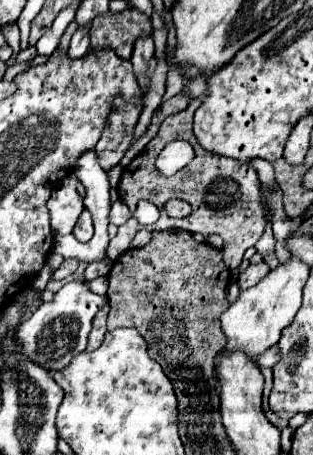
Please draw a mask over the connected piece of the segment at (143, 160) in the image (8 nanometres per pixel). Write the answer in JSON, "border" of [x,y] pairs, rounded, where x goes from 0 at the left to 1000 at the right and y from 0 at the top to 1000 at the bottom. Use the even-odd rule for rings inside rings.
{"border":[[[604,229],[585,246],[546,251],[534,255],[514,277],[508,290],[495,295],[495,303],[470,316],[470,325],[438,338],[438,347],[393,374],[387,387],[387,404],[380,404],[380,431],[387,444],[399,444],[412,453],[419,466],[431,466],[431,453],[444,440],[482,440],[489,448],[502,448],[502,457],[514,462],[514,479],[489,492],[502,497],[502,505],[527,505],[527,501],[591,501],[604,510],[636,510],[649,519],[668,514],[700,514],[712,523],[712,576],[751,593],[770,571],[776,558],[796,541],[815,541],[815,532],[834,523],[847,497],[853,497],[853,457],[834,444],[834,426],[827,426],[827,387],[815,378],[815,369],[802,369],[796,360],[770,360],[744,347],[719,347],[700,338],[681,338],[668,330],[655,330],[623,295],[617,295],[617,251],[623,251],[629,233]],[[553,308],[597,308],[617,330],[623,330],[623,347],[565,382],[527,391],[508,382],[508,374],[495,369],[495,352],[508,343],[508,334]],[[540,435],[572,435],[610,448],[617,466],[597,479],[540,479],[521,466],[521,448]]]}

